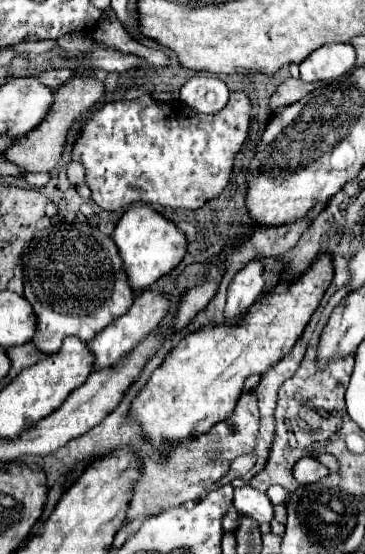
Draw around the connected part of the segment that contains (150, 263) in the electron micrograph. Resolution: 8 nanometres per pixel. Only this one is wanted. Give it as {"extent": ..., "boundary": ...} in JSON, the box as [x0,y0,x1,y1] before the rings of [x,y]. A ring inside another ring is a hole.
{"extent":[113,205,187,291],"boundary":[[[137,205],[125,211],[115,227],[113,239],[115,239],[115,245],[119,247],[123,267],[135,291],[149,289],[159,277],[175,269],[183,261],[187,251],[187,235],[173,221],[165,219],[149,205]]]}

